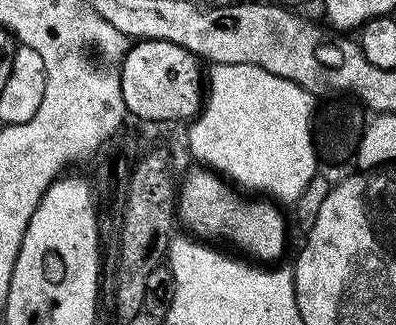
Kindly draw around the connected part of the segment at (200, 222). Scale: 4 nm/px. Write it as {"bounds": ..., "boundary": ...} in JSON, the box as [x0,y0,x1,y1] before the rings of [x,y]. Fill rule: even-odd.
{"bounds":[178,168,288,264],"boundary":[[[195,168],[184,178],[184,183],[178,186],[178,222],[184,225],[189,235],[203,240],[208,244],[224,244],[229,242],[233,251],[247,256],[260,264],[272,264],[284,254],[284,245],[288,242],[288,226],[284,223],[284,214],[279,205],[272,200],[256,200],[247,202],[245,195],[239,189],[233,188],[215,170]]]}

